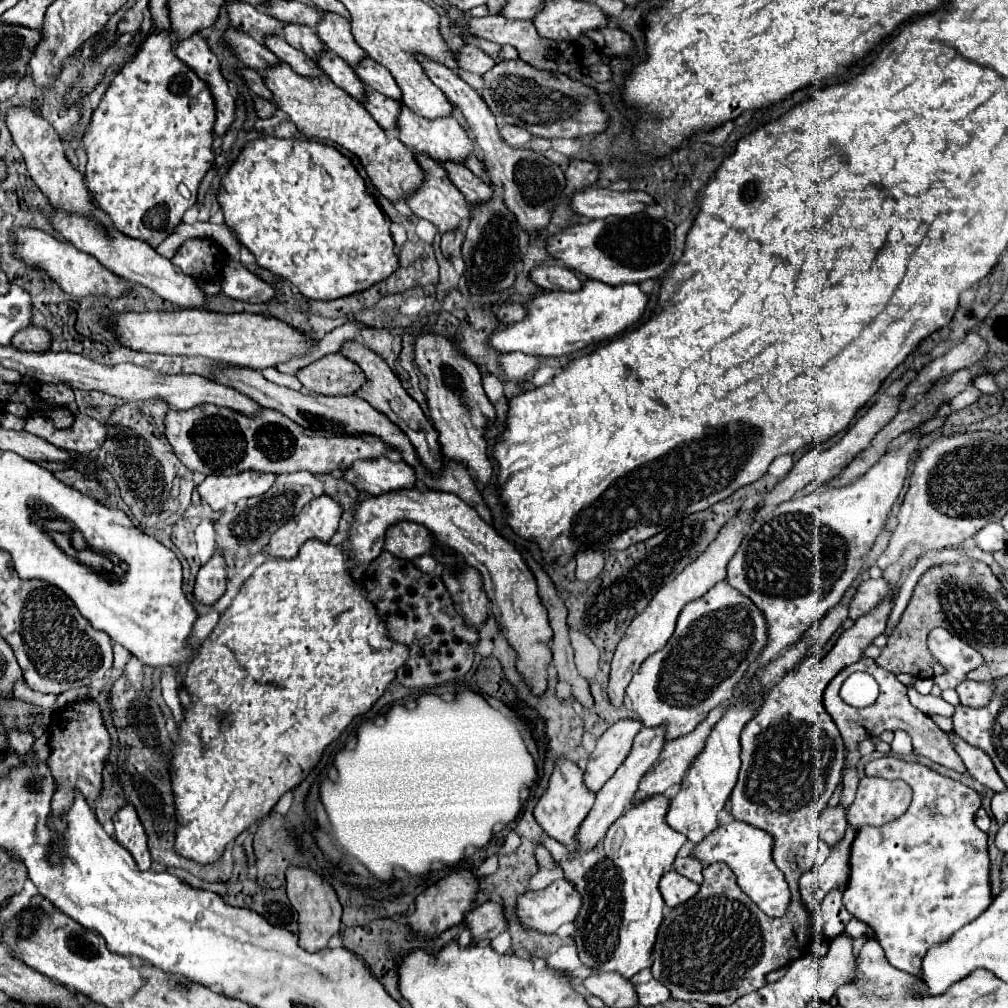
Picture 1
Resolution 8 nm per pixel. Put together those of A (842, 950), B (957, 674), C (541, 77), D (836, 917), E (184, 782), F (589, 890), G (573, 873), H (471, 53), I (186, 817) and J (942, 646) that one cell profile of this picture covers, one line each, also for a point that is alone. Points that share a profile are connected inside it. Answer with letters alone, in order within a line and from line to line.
A
B J
C
D
E I
F G
H

